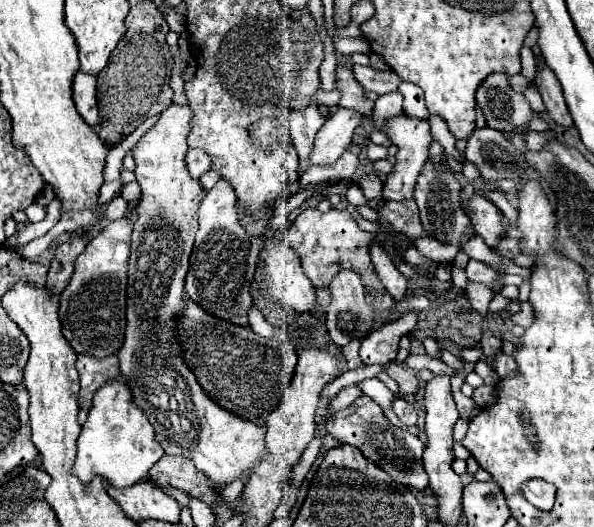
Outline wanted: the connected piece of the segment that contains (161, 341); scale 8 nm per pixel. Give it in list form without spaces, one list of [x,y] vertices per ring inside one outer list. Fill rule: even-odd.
[[[171,103],[165,111],[159,113],[159,121],[137,141],[133,149],[133,157],[137,163],[135,179],[141,185],[141,201],[137,205],[137,221],[133,225],[131,237],[131,257],[129,257],[129,281],[127,281],[127,333],[125,343],[119,351],[121,375],[125,375],[127,383],[133,389],[135,403],[143,407],[151,425],[157,431],[157,439],[167,455],[181,455],[195,463],[195,467],[213,483],[215,489],[223,489],[235,479],[251,477],[253,467],[267,457],[265,445],[265,429],[247,423],[243,419],[235,419],[235,415],[227,415],[221,411],[217,403],[211,403],[199,383],[195,383],[195,375],[187,371],[187,363],[177,359],[179,345],[175,343],[175,325],[173,319],[183,311],[183,295],[185,295],[185,273],[189,267],[189,255],[193,249],[193,239],[197,231],[197,209],[205,197],[201,181],[191,177],[187,169],[185,155],[189,151],[187,135],[191,131],[193,109],[189,105]]]

